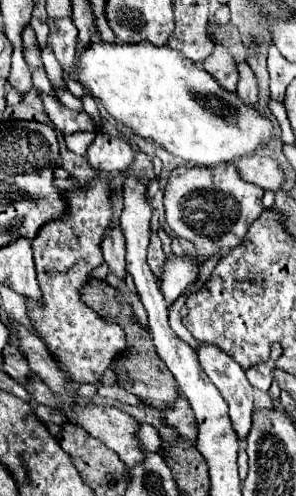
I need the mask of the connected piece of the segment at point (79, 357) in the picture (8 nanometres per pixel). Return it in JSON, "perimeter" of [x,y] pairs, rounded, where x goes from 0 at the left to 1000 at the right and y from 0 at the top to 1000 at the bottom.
{"perimeter":[[[361,359],[301,363],[294,383],[226,387],[220,407],[233,431],[152,452],[105,488],[145,617],[111,613],[105,605],[84,609],[139,685],[220,738],[240,786],[260,786],[274,774],[328,774],[341,766],[368,734],[422,706],[422,669],[402,653],[321,637],[321,629],[267,605],[267,581],[307,560],[307,544],[348,532],[341,484],[375,444],[375,379]]]}

